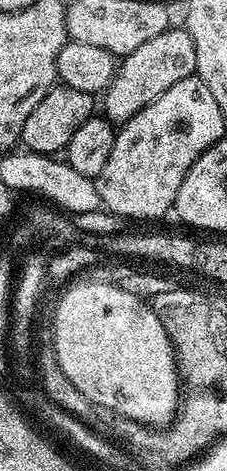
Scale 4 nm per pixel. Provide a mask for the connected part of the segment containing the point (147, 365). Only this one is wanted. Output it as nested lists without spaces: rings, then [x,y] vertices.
[[[72,282],[72,287],[64,293],[59,299],[59,304],[55,307],[55,333],[53,340],[55,346],[54,362],[59,363],[59,371],[80,391],[79,395],[87,399],[90,403],[96,403],[98,406],[104,406],[105,409],[112,410],[113,413],[129,417],[137,421],[144,427],[165,427],[175,417],[179,410],[179,401],[181,398],[181,384],[179,381],[179,368],[176,366],[175,349],[171,344],[171,339],[166,329],[158,321],[157,315],[151,308],[150,302],[146,298],[140,298],[138,294],[126,292],[125,289],[115,286],[114,282],[107,283],[77,283]]]

